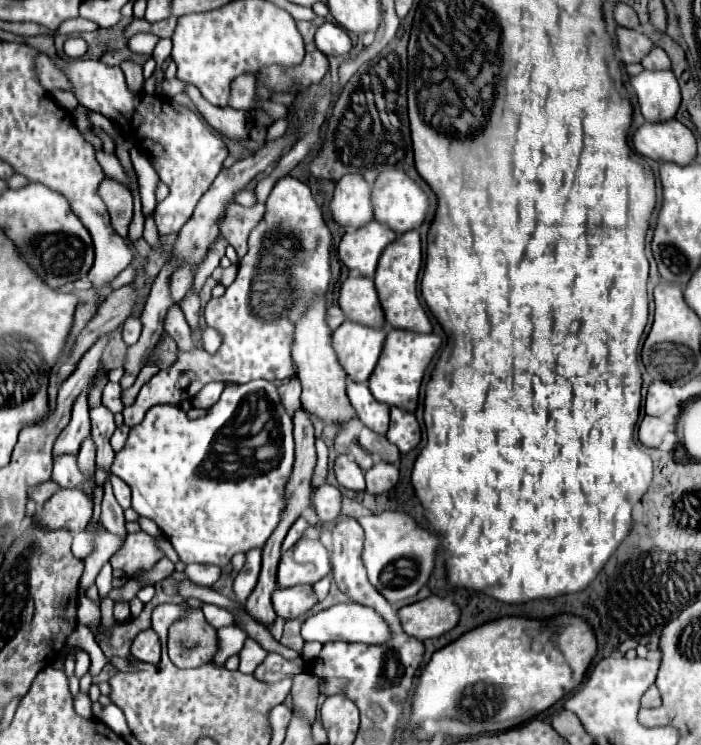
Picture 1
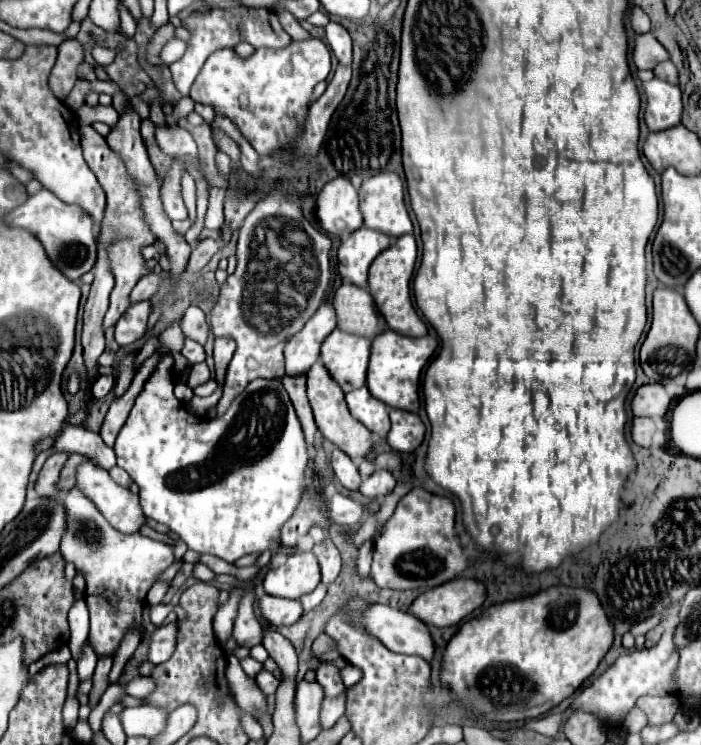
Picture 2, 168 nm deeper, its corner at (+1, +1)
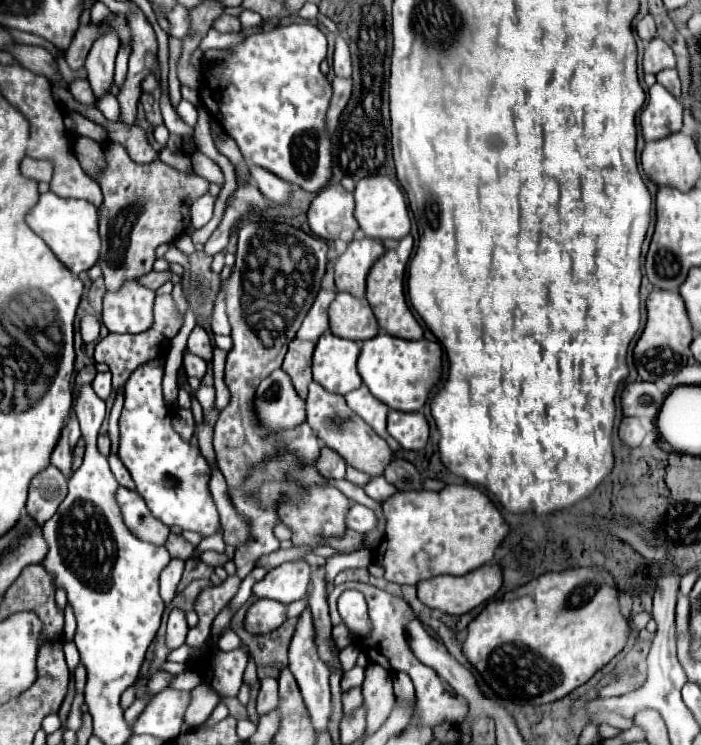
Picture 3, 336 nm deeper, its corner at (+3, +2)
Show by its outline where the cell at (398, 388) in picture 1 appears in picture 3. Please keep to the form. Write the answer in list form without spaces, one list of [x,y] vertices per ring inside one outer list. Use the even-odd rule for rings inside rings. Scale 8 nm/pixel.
[[[386,332],[362,342],[362,352],[358,358],[358,370],[370,392],[388,404],[392,410],[416,412],[420,410],[430,390],[440,382],[442,376],[442,346],[430,340],[402,340]]]

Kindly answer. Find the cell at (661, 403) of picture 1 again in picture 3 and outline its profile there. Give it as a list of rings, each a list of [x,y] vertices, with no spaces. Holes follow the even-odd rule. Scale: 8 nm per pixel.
[[[630,382],[626,384],[620,396],[624,416],[638,416],[650,420],[656,418],[662,400],[664,394],[658,392],[658,388],[652,382]]]

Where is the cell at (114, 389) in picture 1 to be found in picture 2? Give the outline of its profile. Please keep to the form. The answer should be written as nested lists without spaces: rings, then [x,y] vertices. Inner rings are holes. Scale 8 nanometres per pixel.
[[[100,375],[100,377],[96,379],[96,383],[92,385],[92,395],[94,395],[94,399],[106,397],[106,395],[112,391],[112,387],[114,387],[114,377],[112,377],[112,375],[110,375],[110,377]]]

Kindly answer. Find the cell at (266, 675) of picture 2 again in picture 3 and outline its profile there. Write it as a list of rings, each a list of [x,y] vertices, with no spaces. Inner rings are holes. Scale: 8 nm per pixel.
[[[264,678],[262,680],[262,686],[260,686],[260,694],[258,694],[258,704],[256,704],[256,710],[258,710],[258,716],[264,716],[272,710],[278,708],[278,682],[274,678]]]

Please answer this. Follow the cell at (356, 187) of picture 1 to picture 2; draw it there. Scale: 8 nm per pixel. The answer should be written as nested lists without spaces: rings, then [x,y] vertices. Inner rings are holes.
[[[346,177],[326,183],[318,195],[318,223],[326,233],[352,233],[364,225],[358,191]]]

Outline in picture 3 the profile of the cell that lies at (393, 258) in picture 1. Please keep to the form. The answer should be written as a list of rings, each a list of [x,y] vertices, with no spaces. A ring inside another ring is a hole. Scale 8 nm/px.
[[[404,236],[398,242],[396,250],[388,250],[370,270],[368,274],[368,290],[366,290],[366,298],[372,306],[372,312],[380,324],[382,330],[388,330],[390,336],[396,338],[404,338],[404,340],[420,340],[422,338],[422,326],[416,322],[416,318],[412,316],[404,294],[404,278],[406,272],[406,264],[410,260],[412,254],[412,236]]]

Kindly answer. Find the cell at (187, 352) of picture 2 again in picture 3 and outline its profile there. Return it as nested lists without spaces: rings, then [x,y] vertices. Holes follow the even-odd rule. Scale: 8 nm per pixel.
[[[188,352],[184,356],[184,370],[186,370],[188,376],[194,376],[194,378],[202,380],[204,374],[206,374],[206,362],[202,358],[198,358],[198,356],[194,356],[194,354]]]

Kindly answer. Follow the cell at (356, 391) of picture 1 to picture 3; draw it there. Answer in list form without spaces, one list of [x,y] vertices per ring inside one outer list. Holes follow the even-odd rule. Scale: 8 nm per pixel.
[[[360,386],[352,392],[348,392],[346,396],[346,402],[348,406],[358,414],[362,416],[378,436],[382,436],[384,440],[386,438],[392,438],[388,432],[386,432],[386,416],[388,416],[388,406],[384,402],[380,402],[378,398],[374,398],[370,394],[370,390],[366,386]]]

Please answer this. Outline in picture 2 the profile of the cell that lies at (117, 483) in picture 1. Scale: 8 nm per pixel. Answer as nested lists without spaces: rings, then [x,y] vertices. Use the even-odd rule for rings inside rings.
[[[112,467],[110,471],[110,477],[118,483],[118,485],[122,485],[122,487],[126,487],[126,489],[130,489],[132,493],[138,493],[138,487],[136,487],[136,483],[128,477],[128,473],[124,471],[124,469],[120,469],[120,467]]]

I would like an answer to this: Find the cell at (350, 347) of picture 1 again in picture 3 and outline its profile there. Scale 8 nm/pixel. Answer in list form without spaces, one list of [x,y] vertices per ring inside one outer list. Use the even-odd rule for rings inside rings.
[[[324,332],[316,342],[316,350],[312,356],[314,380],[328,392],[338,392],[342,396],[350,390],[360,388],[362,378],[356,368],[358,354],[358,342],[338,338],[332,332]]]

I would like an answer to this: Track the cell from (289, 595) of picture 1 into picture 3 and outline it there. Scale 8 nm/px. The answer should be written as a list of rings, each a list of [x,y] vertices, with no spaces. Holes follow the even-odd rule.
[[[256,600],[244,618],[244,628],[250,634],[266,634],[286,620],[286,606],[276,600]]]

